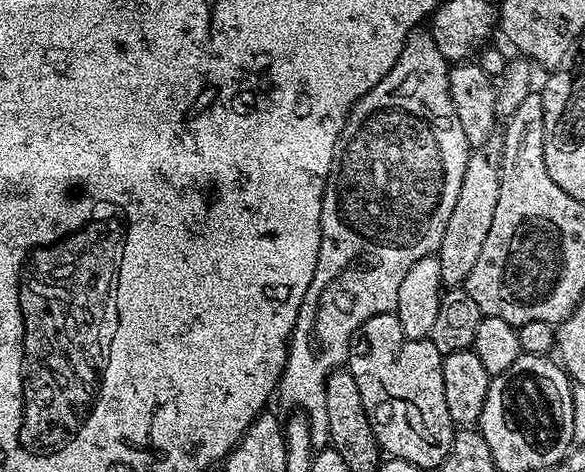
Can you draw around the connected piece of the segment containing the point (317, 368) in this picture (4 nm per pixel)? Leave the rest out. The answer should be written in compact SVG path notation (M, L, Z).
M418 26L406 38L399 62L395 62L388 74L355 102L345 119L335 167L329 171L329 181L325 184L319 262L311 286L307 286L307 294L303 294L303 306L299 306L279 385L279 396L309 419L314 449L320 450L329 444L325 383L334 370L348 361L353 333L367 322L367 318L396 309L399 286L403 286L407 270L423 257L438 251L447 220L455 207L471 145L463 134L463 126L459 126L459 114L455 114L451 102L450 67L450 61L439 54L435 38L431 38L424 27Z

